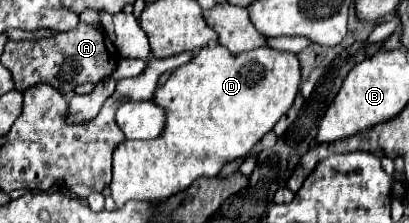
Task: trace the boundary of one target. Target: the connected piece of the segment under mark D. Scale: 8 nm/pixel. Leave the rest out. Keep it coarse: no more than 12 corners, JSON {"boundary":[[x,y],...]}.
{"boundary":[[199,49],[153,95],[161,137],[121,141],[115,205],[157,203],[247,155],[301,67]]}

